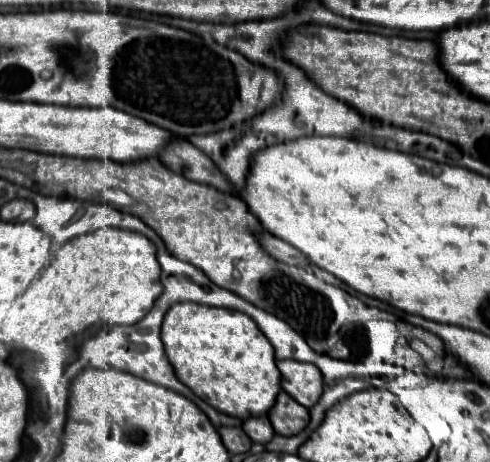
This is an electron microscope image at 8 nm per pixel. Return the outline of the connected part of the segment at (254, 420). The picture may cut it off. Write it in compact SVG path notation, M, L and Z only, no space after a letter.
M251 417L243 421L243 431L257 443L269 443L273 439L273 427L267 417Z

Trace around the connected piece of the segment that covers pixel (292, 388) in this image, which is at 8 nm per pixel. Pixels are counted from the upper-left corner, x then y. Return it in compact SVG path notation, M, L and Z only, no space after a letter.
M277 361L277 367L281 371L281 385L289 395L305 405L313 407L319 397L323 395L323 375L317 365L313 363L299 363L299 361Z

